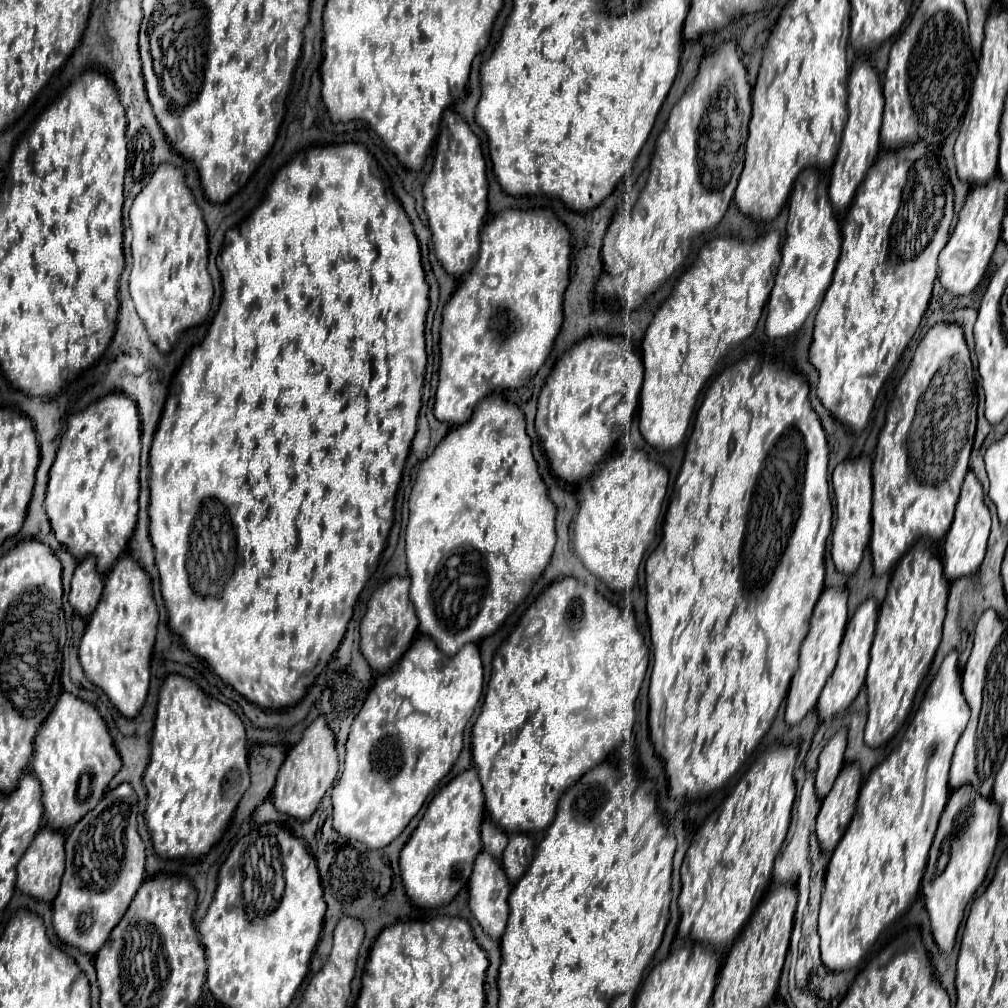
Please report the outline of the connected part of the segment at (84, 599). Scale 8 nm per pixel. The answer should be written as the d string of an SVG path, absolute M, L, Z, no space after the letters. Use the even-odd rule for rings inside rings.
M89 556L79 562L69 592L69 604L81 618L89 618L99 604L103 592L103 580L95 570L95 558Z

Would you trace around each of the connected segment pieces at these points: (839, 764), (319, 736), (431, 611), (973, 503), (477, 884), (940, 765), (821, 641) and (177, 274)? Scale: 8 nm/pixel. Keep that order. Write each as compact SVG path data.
M839 730L829 744L823 748L821 756L819 756L819 770L817 770L817 798L825 798L825 794L829 794L837 774L843 768L843 752L845 752L845 744L847 744L847 730Z
M317 718L305 730L303 738L289 750L289 754L279 770L277 784L271 794L275 808L283 814L297 818L297 820L309 820L315 814L327 788L333 784L337 770L339 770L339 762L337 762L333 732L329 730L329 726L325 726L323 718Z
M487 396L477 404L477 410L473 412L473 418L463 424L453 428L433 450L433 454L421 464L417 482L411 490L409 496L409 522L405 530L405 556L407 556L407 570L411 576L411 600L415 604L417 620L419 620L419 632L433 638L441 654L451 658L457 654L457 650L467 644L467 642L479 642L487 636L491 636L507 616L515 610L519 602L523 602L531 590L531 586L539 580L539 576L545 572L545 566L549 564L555 548L555 504L547 496L547 488L537 472L537 462L531 454L531 438L525 432L525 414L513 404L507 402L501 396Z
M969 470L961 488L961 498L957 502L955 520L951 524L951 530L945 538L945 564L943 572L947 580L957 580L961 576L971 576L979 570L983 558L985 558L985 546L991 530L991 514L989 508L983 502L983 488L981 482L975 478L975 474Z
M481 852L477 856L473 874L469 878L469 908L471 908L473 916L477 918L477 922L481 924L481 928L485 930L485 934L493 940L501 940L501 936L505 932L507 918L509 918L509 904L507 904L509 892L511 892L511 886L507 882L505 872L501 870L501 864L493 856Z
M953 650L931 682L901 748L891 752L863 784L857 814L833 852L819 914L821 962L831 972L855 968L883 928L903 914L919 892L927 854L949 800L951 756L969 720L959 676Z
M825 588L811 618L811 630L801 646L801 656L799 656L799 670L795 672L791 680L791 688L787 694L787 712L785 712L785 722L789 726L799 724L807 712L815 710L817 698L831 678L837 656L839 656L839 644L845 634L845 624L847 624L847 590L841 588Z
M171 164L157 166L149 184L135 196L131 230L131 298L151 342L161 352L171 352L185 330L205 322L213 298L213 284L207 272L207 226L179 168Z

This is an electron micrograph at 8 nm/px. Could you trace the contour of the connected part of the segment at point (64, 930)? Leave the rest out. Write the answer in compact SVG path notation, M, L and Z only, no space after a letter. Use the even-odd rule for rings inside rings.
M105 796L95 810L91 810L81 822L73 826L73 830L65 840L65 856L67 856L67 864L65 864L61 890L53 900L53 928L59 940L79 948L89 956L95 956L97 950L109 940L113 926L123 918L133 896L143 884L145 846L141 842L141 836L137 834L137 796L127 796L127 798ZM93 856L99 858L99 864L93 860Z

